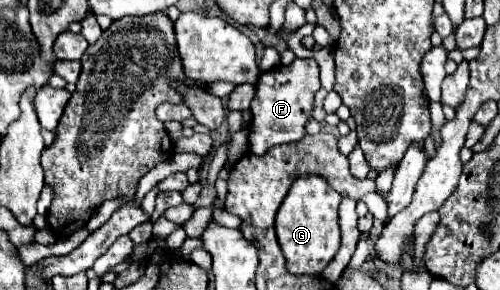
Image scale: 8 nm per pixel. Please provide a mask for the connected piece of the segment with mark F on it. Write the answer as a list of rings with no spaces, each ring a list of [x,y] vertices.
[[[295,59],[291,65],[277,65],[261,73],[255,85],[257,93],[251,101],[253,119],[249,123],[249,151],[265,155],[271,147],[299,141],[307,135],[305,125],[313,113],[313,97],[319,89],[319,65],[315,59]]]

